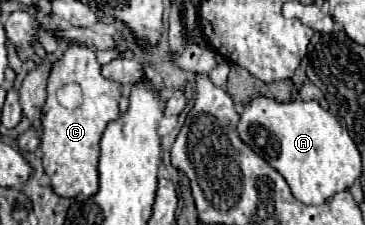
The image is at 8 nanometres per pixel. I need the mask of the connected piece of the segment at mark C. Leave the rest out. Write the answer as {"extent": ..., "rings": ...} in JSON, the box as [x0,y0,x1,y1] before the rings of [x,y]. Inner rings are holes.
{"extent":[42,45,120,197],"rings":[[[70,45],[60,61],[54,63],[48,89],[46,89],[46,103],[44,103],[44,133],[42,133],[42,165],[46,175],[52,179],[52,189],[60,197],[92,197],[98,191],[98,155],[100,155],[100,137],[104,133],[104,127],[110,119],[116,119],[120,115],[118,109],[118,83],[108,81],[100,75],[100,63],[96,61],[94,49],[86,45]],[[76,85],[82,91],[82,103],[74,109],[66,109],[60,101],[60,93],[66,87]]]}

